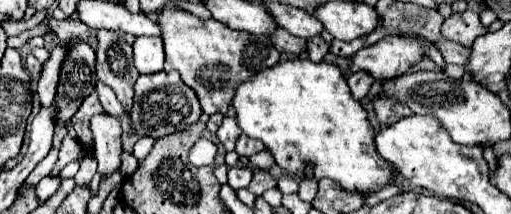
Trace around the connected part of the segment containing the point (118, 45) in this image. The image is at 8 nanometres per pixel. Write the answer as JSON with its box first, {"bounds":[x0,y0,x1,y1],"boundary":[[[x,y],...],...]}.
{"bounds":[97,30,139,110],"boundary":[[[97,30],[97,78],[113,88],[125,110],[133,108],[133,84],[139,76],[133,68],[133,48],[113,30]]]}

